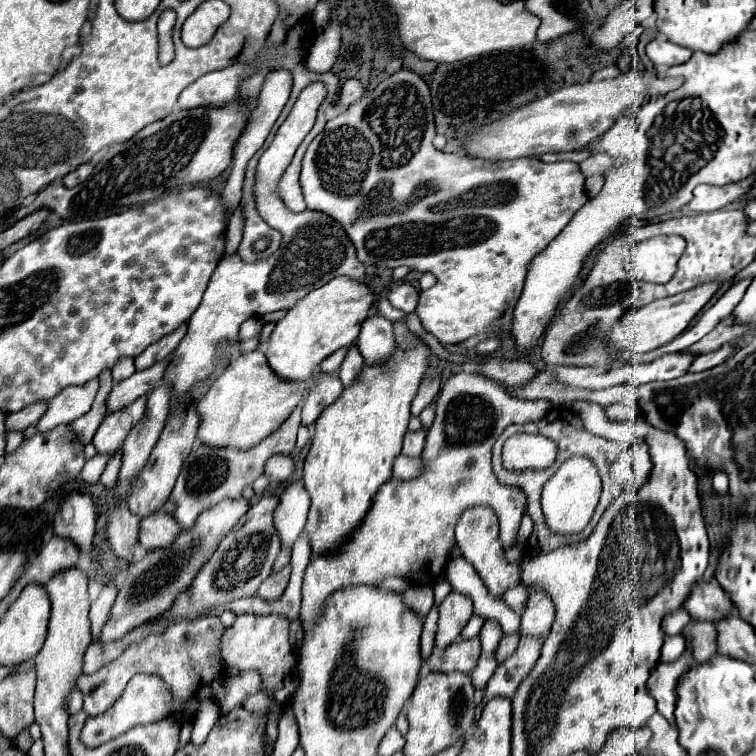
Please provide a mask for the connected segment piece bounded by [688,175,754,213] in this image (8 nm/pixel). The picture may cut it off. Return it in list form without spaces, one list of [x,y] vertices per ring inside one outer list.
[[[754,175],[752,179],[744,179],[744,183],[730,183],[730,185],[724,185],[724,187],[708,187],[708,185],[700,185],[694,189],[692,193],[692,199],[688,203],[688,209],[696,211],[696,213],[704,213],[704,211],[718,211],[722,209],[724,205],[732,203],[734,199],[742,197],[750,185],[754,181]]]

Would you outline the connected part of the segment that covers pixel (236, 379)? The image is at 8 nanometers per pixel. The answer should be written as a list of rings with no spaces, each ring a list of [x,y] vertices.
[[[244,353],[234,359],[224,373],[220,373],[220,379],[214,379],[208,391],[196,401],[196,411],[200,415],[198,439],[210,447],[254,447],[288,419],[294,407],[302,401],[306,389],[304,381],[284,381],[276,377],[268,367],[264,353]]]

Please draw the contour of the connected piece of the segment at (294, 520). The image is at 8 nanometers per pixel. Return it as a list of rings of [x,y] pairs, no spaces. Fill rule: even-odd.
[[[302,481],[290,483],[278,497],[278,505],[274,509],[274,527],[278,531],[282,547],[288,549],[294,547],[296,539],[304,531],[308,509],[310,509],[310,495],[304,489],[304,483]]]

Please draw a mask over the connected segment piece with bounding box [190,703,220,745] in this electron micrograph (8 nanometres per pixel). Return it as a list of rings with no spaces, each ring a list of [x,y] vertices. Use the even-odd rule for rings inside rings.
[[[204,703],[204,707],[200,707],[200,715],[196,717],[190,741],[194,745],[202,745],[206,741],[210,729],[214,727],[214,723],[216,723],[218,717],[220,717],[220,711],[218,711],[216,703]]]

